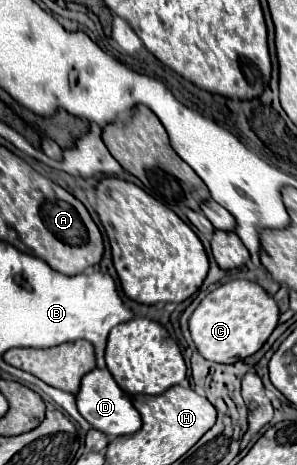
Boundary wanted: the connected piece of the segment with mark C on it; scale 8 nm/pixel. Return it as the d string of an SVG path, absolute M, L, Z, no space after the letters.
M231 280L209 292L189 318L191 338L205 360L231 364L255 354L271 336L279 320L275 300L255 282Z

